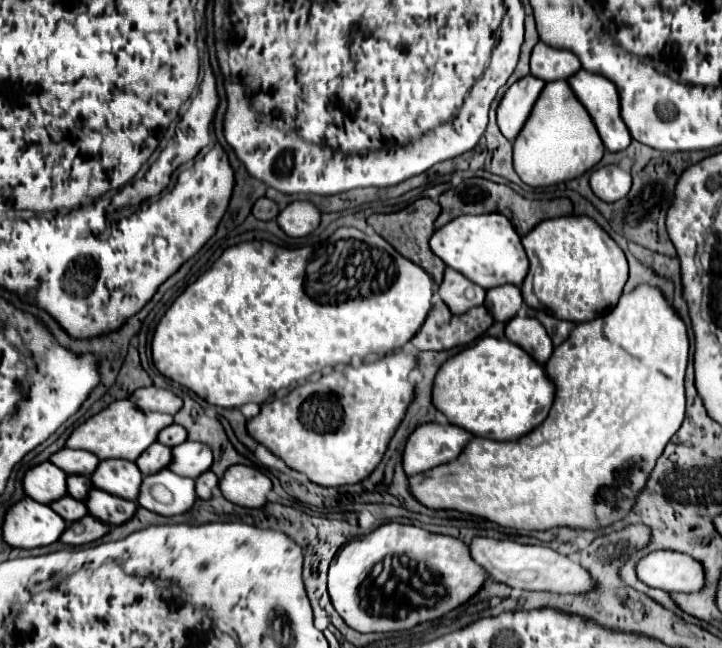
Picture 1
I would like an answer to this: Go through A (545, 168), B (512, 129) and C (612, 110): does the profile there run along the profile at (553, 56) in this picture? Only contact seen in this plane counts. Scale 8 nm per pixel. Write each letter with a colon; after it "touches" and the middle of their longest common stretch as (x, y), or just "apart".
A: touches (556, 80)
B: touches (537, 77)
C: touches (574, 72)

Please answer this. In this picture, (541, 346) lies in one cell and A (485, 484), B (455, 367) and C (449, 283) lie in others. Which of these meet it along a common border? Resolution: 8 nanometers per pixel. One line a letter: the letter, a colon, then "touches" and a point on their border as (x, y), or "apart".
A: touches (549, 357)
B: touches (523, 350)
C: apart

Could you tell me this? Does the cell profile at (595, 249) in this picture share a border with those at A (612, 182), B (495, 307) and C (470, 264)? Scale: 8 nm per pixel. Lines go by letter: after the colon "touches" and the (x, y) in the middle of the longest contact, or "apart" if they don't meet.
A: apart
B: touches (521, 295)
C: touches (527, 258)

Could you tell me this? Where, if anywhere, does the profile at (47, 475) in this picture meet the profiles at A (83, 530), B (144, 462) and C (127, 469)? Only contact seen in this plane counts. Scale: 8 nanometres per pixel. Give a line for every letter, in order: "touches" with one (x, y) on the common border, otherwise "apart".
A: apart
B: apart
C: apart

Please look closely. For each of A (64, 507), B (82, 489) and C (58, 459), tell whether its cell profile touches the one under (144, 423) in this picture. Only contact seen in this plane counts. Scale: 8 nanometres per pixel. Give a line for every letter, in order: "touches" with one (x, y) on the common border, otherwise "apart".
A: apart
B: apart
C: touches (85, 450)

